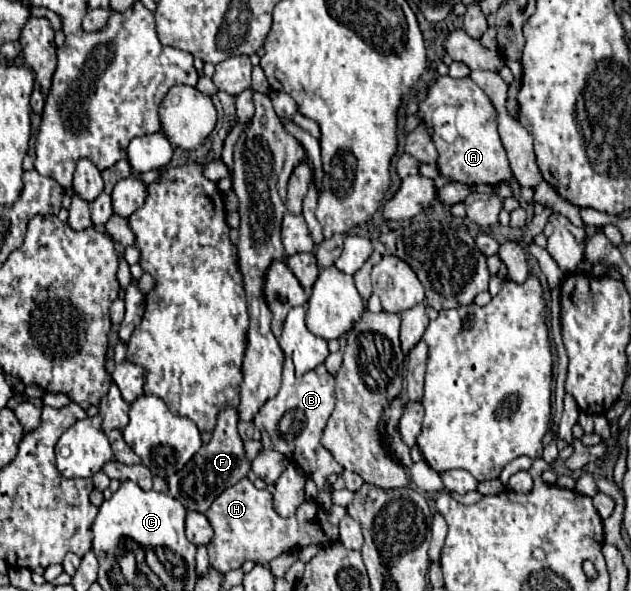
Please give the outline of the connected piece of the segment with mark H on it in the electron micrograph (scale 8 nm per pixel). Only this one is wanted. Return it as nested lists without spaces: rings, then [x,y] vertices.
[[[242,478],[238,484],[226,488],[204,514],[214,528],[214,538],[208,542],[210,566],[220,572],[240,568],[246,560],[254,560],[256,564],[268,566],[270,560],[288,550],[304,548],[308,544],[326,546],[330,542],[336,542],[338,538],[338,526],[332,526],[328,522],[326,512],[318,504],[306,500],[298,508],[296,516],[280,518],[274,512],[272,494],[268,490],[254,488],[248,478]]]

